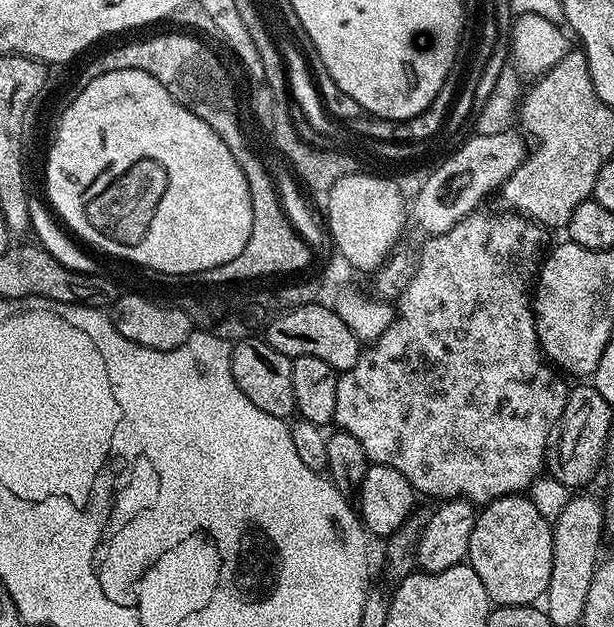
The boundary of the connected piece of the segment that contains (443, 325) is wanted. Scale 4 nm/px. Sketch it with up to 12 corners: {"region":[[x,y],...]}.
{"region":[[543,227],[427,237],[333,425],[419,495],[543,473]]}

